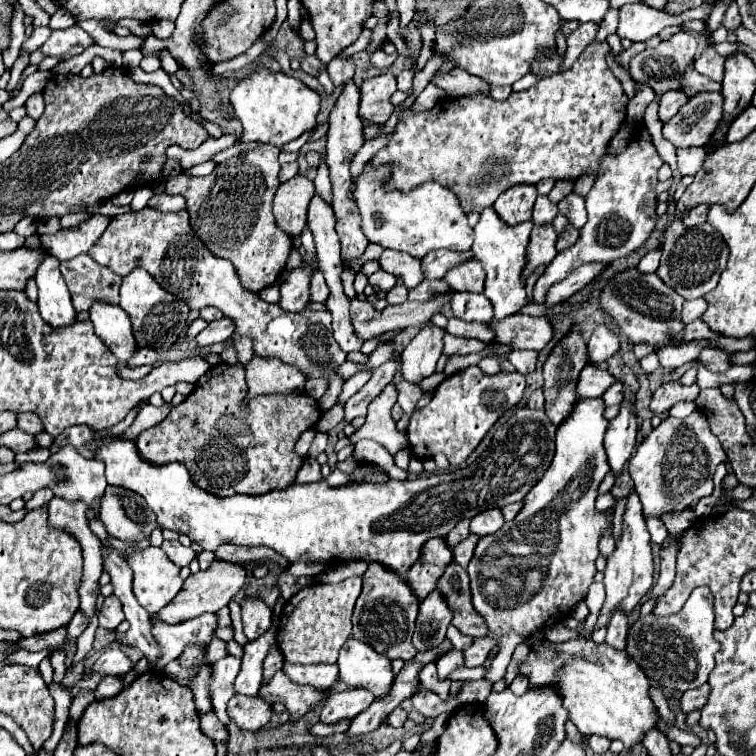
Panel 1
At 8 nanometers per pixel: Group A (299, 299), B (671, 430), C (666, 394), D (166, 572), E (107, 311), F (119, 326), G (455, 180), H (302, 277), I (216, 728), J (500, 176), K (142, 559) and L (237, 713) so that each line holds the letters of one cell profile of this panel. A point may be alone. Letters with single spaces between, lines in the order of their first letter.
A H
B
C
D K
E F
G J
I
L

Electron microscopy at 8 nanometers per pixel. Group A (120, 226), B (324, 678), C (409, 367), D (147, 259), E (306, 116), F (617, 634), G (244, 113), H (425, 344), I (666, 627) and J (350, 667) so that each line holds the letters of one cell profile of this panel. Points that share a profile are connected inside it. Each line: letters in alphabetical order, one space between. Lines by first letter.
A D
B
C H
E G
F
I
J

